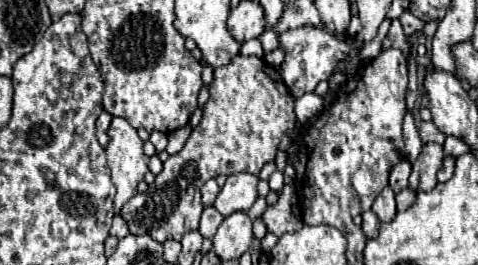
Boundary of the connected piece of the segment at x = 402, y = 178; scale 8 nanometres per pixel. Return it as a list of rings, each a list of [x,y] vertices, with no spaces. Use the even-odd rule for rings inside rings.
[[[401,160],[399,164],[393,166],[391,170],[391,176],[389,176],[389,186],[391,190],[397,194],[401,192],[403,188],[407,188],[409,184],[409,174],[411,174],[411,164],[407,160]]]

